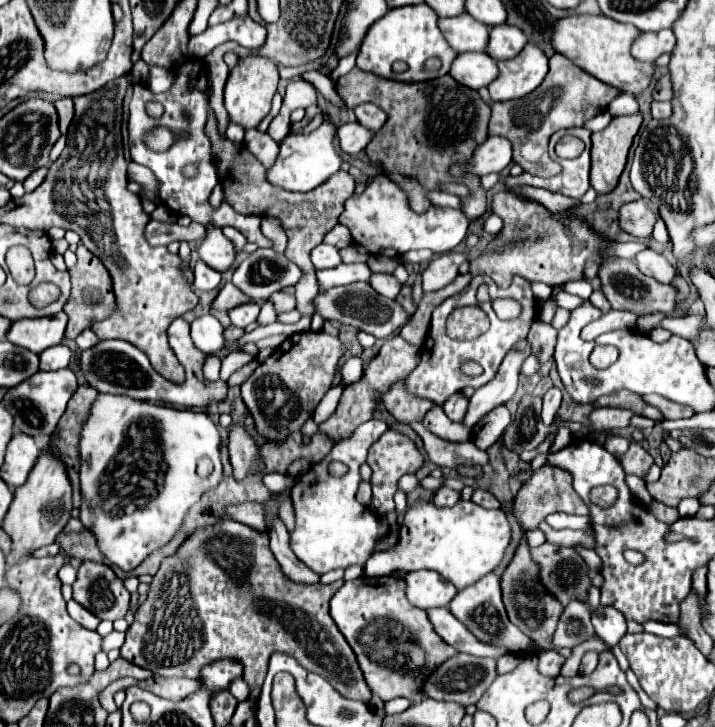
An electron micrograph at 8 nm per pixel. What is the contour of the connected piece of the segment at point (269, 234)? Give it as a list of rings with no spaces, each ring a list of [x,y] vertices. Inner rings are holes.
[[[262,217],[262,233],[266,239],[272,241],[272,249],[278,253],[278,255],[284,255],[286,251],[286,243],[288,243],[288,237],[286,237],[286,231],[280,223],[278,217]]]

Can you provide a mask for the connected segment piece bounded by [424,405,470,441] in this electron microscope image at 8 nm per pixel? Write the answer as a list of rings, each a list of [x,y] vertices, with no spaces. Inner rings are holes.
[[[434,407],[432,411],[428,411],[428,415],[424,417],[424,425],[438,437],[444,437],[444,439],[450,439],[450,441],[468,441],[470,439],[470,433],[464,431],[464,427],[460,427],[460,423],[454,423],[450,421],[442,407]]]

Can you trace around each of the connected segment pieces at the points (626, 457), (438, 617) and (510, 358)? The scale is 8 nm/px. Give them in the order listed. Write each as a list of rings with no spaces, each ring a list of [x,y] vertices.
[[[630,443],[628,451],[620,457],[620,463],[622,463],[622,467],[628,467],[630,475],[638,475],[640,479],[644,479],[654,461],[652,461],[650,453],[646,453],[642,449],[640,443]]]
[[[432,609],[428,611],[430,619],[432,619],[432,625],[436,629],[436,633],[452,647],[456,647],[458,651],[462,653],[468,653],[468,655],[476,655],[476,657],[492,657],[492,659],[498,659],[506,653],[510,653],[506,647],[496,647],[496,645],[490,645],[490,643],[484,643],[480,641],[478,637],[474,637],[466,627],[464,623],[460,623],[452,613],[450,609]]]
[[[528,341],[512,347],[512,351],[504,357],[504,363],[500,365],[500,371],[496,373],[496,377],[490,383],[486,383],[484,387],[476,389],[474,395],[470,397],[468,411],[462,419],[464,427],[472,429],[484,415],[488,415],[494,407],[506,403],[516,393],[518,369],[520,369],[522,359],[526,359],[528,355],[530,355]]]

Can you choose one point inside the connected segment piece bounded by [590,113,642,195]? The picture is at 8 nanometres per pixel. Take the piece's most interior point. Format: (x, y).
(610, 146)

